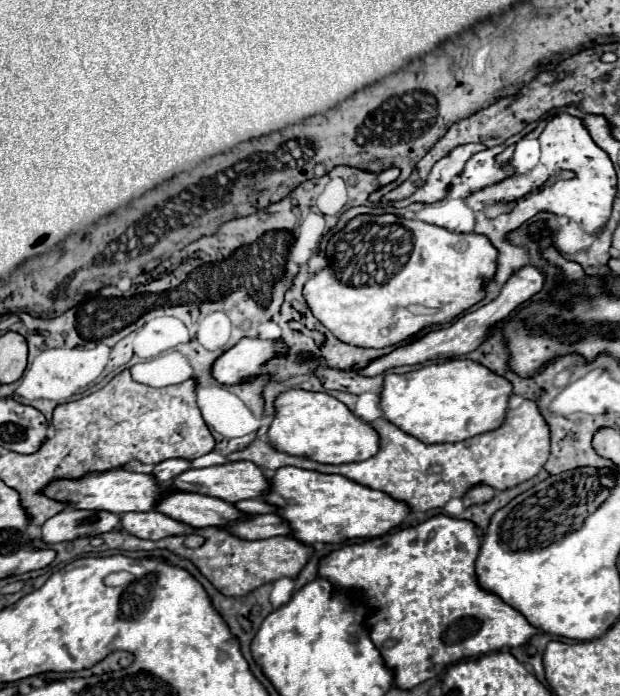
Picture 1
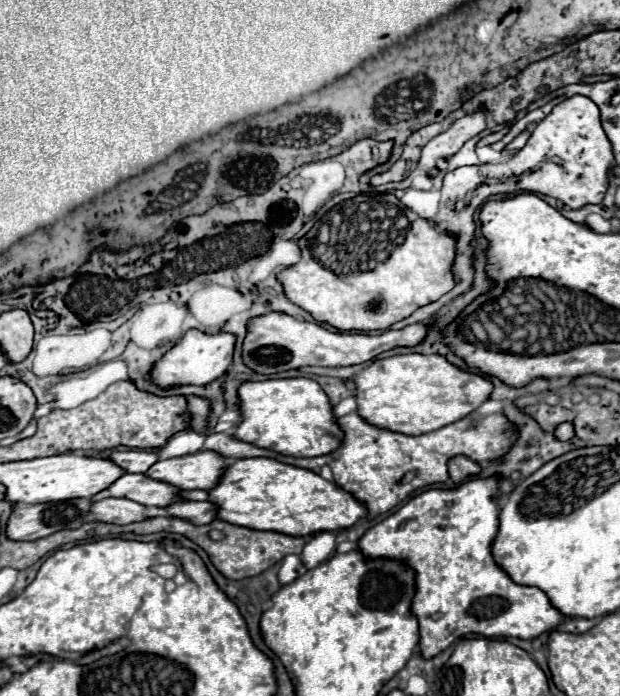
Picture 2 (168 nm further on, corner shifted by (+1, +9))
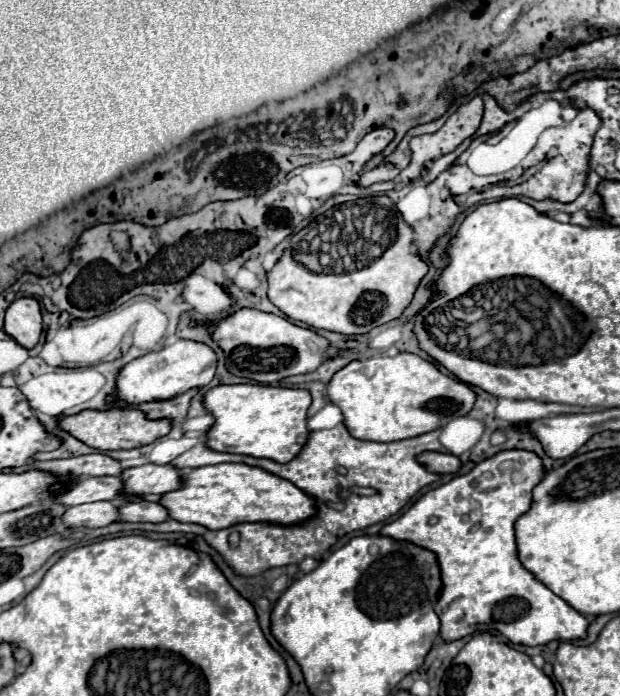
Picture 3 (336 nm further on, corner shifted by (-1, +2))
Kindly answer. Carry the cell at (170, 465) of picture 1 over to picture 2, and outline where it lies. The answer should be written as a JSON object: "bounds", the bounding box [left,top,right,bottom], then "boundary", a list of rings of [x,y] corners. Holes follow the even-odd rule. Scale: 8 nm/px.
{"bounds":[106,450,158,474],"boundary":[[[112,450],[106,458],[112,460],[114,464],[118,464],[124,472],[144,474],[158,460],[158,454],[156,452],[146,452],[146,450],[124,450],[124,452]]]}

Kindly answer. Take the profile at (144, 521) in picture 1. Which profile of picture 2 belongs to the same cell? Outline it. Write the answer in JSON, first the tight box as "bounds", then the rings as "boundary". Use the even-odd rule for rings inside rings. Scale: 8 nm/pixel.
{"bounds":[90,498,146,524],"boundary":[[[106,498],[94,502],[90,506],[90,514],[100,522],[112,522],[112,524],[130,524],[146,518],[144,506],[126,498]]]}

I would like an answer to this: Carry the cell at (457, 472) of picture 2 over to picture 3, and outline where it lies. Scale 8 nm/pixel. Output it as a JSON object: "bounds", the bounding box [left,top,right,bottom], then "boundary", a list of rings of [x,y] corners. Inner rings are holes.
{"bounds":[418,453,462,475],"boundary":[[[422,453],[418,457],[418,461],[432,473],[438,475],[446,475],[446,473],[458,473],[462,467],[462,461],[456,455],[448,455],[448,453]]]}

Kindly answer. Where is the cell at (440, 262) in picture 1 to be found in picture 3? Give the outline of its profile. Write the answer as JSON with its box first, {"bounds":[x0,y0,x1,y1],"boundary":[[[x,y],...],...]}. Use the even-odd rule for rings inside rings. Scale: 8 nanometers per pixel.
{"bounds":[268,195,428,335],"boundary":[[[386,195],[354,197],[340,203],[322,215],[316,215],[308,227],[292,235],[290,249],[268,273],[268,297],[290,319],[304,321],[314,329],[328,329],[336,333],[366,335],[374,327],[398,319],[412,303],[420,281],[428,273],[428,263],[410,251],[412,227],[396,211],[396,205]]]}

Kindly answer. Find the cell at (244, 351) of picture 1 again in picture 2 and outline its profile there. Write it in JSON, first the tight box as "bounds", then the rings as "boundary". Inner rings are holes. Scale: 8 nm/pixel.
{"bounds":[150,330,236,388],"boundary":[[[188,330],[152,368],[150,368],[150,382],[160,388],[180,386],[180,384],[210,384],[212,380],[224,376],[232,362],[236,338],[226,332],[218,334],[204,334],[200,330]]]}

